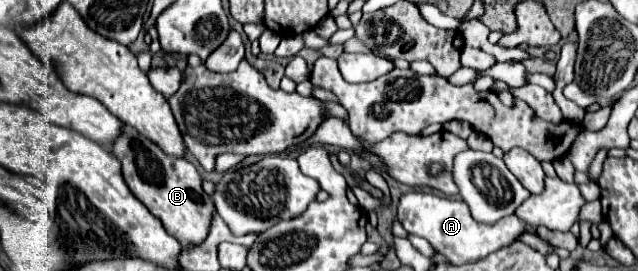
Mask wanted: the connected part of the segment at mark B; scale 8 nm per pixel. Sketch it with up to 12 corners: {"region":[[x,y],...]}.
{"region":[[131,126],[111,152],[129,190],[181,246],[197,246],[213,196],[187,158]]}

